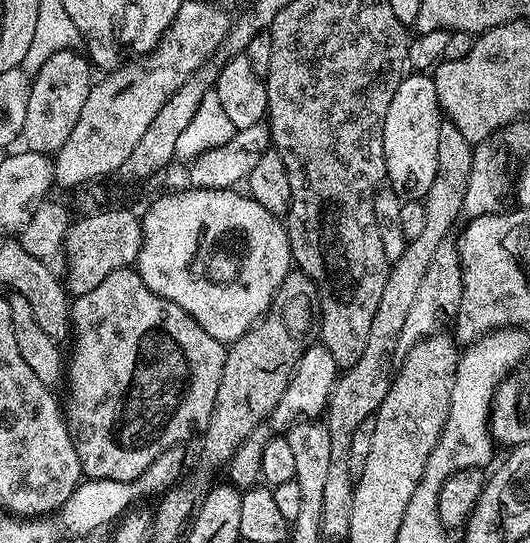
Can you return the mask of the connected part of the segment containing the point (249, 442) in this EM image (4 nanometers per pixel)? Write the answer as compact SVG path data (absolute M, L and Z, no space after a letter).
M323 345L312 346L305 346L303 353L300 354L300 359L296 362L296 368L292 371L290 381L266 422L257 425L254 431L244 439L244 443L234 452L232 460L227 463L226 472L228 471L229 475L227 478L236 488L247 489L257 486L260 479L262 449L270 438L268 427L272 433L284 433L298 422L312 421L325 414L328 399L332 395L332 387L338 378L338 368L334 357L330 357L330 353Z

